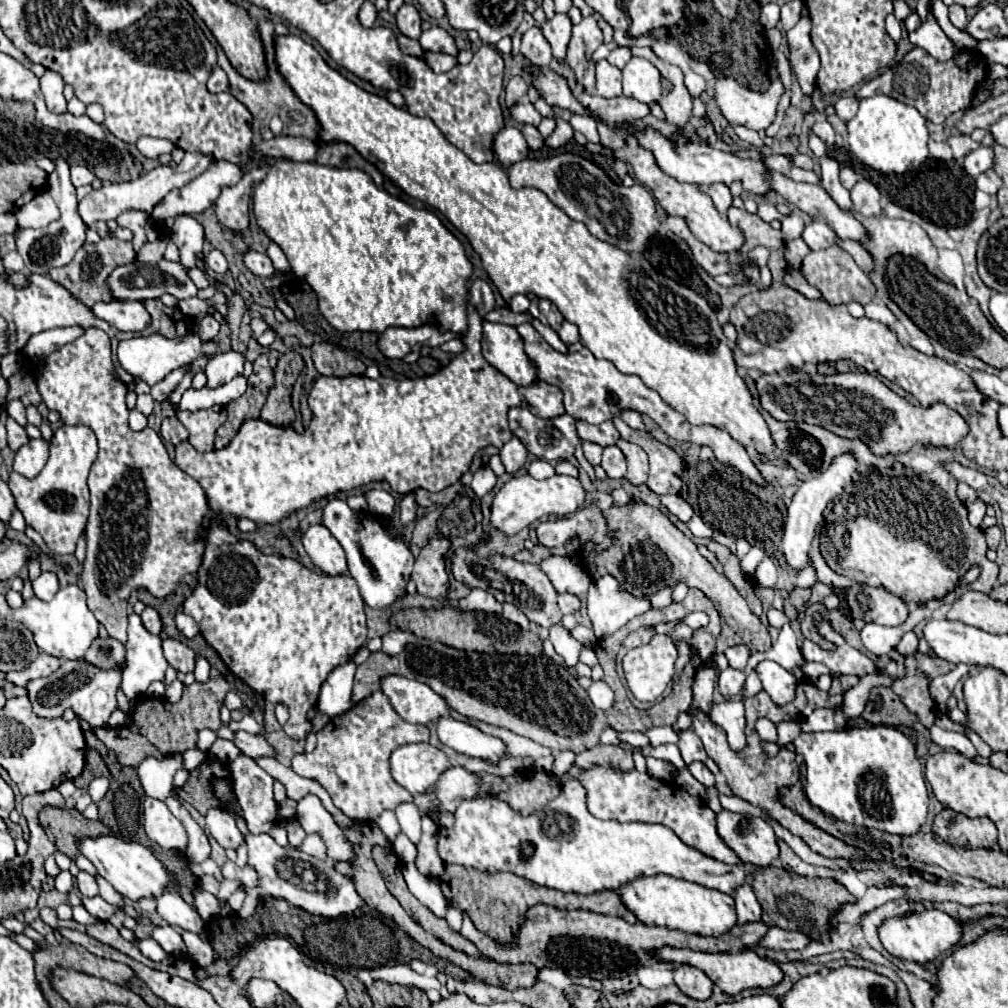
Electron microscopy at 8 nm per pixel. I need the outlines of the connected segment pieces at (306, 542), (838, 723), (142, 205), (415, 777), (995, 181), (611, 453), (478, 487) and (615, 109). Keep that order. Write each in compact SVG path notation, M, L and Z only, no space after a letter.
M313 524L301 536L305 552L311 556L313 564L321 568L329 576L347 574L345 552L341 544L331 536L331 532L323 524Z
M835 708L835 710L815 710L807 720L801 722L803 732L819 732L819 730L839 730L845 728L847 718L845 714Z
M185 154L185 158L181 160L179 166L159 166L151 172L147 172L145 176L139 176L137 180L131 182L123 182L123 184L105 184L99 190L91 190L81 202L79 202L79 216L81 220L89 226L95 224L99 220L115 220L119 214L123 214L125 210L141 210L141 212L151 212L153 206L173 188L181 188L185 186L189 180L193 180L195 176L199 176L203 170L209 168L209 164L215 158L211 156L201 156L201 154Z
M405 744L391 754L389 766L397 784L411 794L419 794L433 786L453 762L431 744Z
M987 170L987 172L983 172L983 174L975 180L975 186L977 186L979 190L987 192L987 194L997 194L999 188L1001 188L1001 184L1003 184L1003 180L999 180L999 176L997 176L995 170Z
M607 446L603 450L603 460L601 460L601 466L603 470L607 472L609 478L623 478L627 474L627 462L625 462L625 456L623 452L617 448L617 446Z
M485 466L485 468L479 468L479 470L473 474L471 488L473 488L473 492L475 492L477 496L485 496L487 492L493 490L495 482L497 482L497 476L493 474L493 470L491 470L489 466Z
M583 90L577 92L577 100L587 106L593 114L593 118L601 118L607 124L615 122L627 122L627 120L639 120L651 114L651 104L643 104L639 100L631 100L627 96L617 96L617 98L603 98L597 94L587 94Z

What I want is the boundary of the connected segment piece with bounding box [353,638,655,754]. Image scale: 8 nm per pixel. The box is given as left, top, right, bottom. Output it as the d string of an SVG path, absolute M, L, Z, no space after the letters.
M413 638L411 648L407 648L399 656L375 652L367 662L359 664L355 674L353 698L363 700L371 696L371 692L377 690L377 684L381 684L383 676L391 674L429 684L459 714L527 736L551 748L553 752L573 750L579 754L585 748L593 748L595 744L599 744L599 734L605 728L629 728L643 732L645 728L655 724L655 718L647 712L645 716L643 712L641 716L637 716L637 710L629 712L629 716L617 716L615 710L603 712L595 708L585 688L577 684L567 668L559 662L553 662L545 654L479 654L449 648L441 642L431 642L425 638Z

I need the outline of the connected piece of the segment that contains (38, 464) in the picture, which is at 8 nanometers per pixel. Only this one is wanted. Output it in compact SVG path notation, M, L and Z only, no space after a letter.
M31 438L25 446L17 450L13 470L25 478L35 478L47 464L47 456L49 456L49 440Z

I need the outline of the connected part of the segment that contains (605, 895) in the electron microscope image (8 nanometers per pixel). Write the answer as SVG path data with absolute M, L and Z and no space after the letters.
M445 864L445 878L435 878L435 882L439 884L443 896L447 898L447 904L457 908L459 912L467 914L471 918L471 922L477 926L477 930L489 934L491 938L495 938L501 944L513 942L515 930L521 924L521 918L525 916L525 910L543 902L543 904L551 904L557 908L583 908L583 910L591 910L591 912L599 912L599 914L609 914L609 916L619 916L625 918L627 922L637 922L635 914L631 910L627 910L623 906L623 902L619 900L619 896L611 890L603 890L603 892L593 892L593 894L565 894L559 890L551 890L551 888L543 888L535 882L529 882L525 878L519 878L511 872L495 872L495 874L487 874L487 872L479 872L477 868L465 868L465 866L457 866L457 864Z

